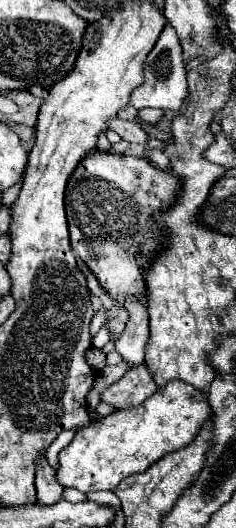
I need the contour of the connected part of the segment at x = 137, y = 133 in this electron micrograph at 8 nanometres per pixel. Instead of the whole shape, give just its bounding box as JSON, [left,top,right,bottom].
[109,118,147,146]

